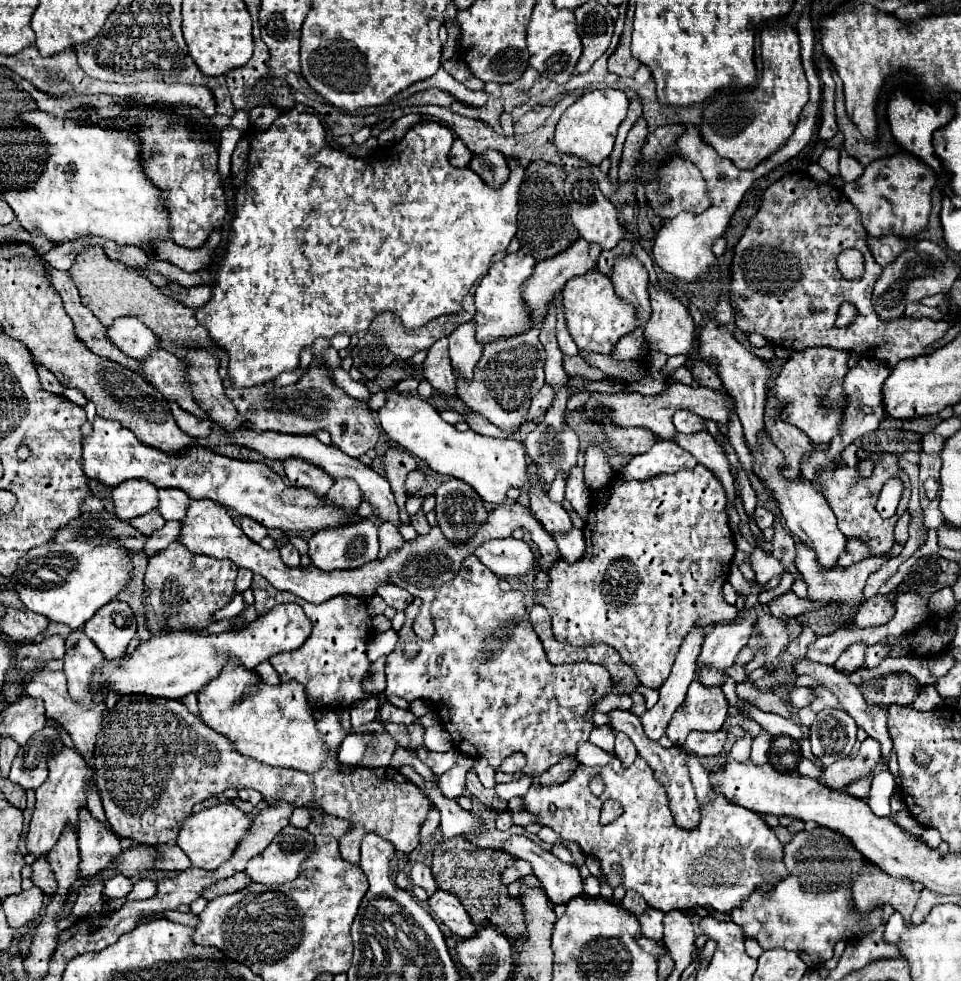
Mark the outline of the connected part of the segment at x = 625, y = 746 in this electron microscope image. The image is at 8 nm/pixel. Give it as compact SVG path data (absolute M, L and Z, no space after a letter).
M616 733L616 751L614 753L622 761L624 767L630 767L638 757L636 747L632 745L632 741L630 741L630 737L626 733Z

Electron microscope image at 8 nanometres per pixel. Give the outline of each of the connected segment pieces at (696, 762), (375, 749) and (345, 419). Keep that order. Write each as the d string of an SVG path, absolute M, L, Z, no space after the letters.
M690 755L690 775L694 779L694 789L696 789L696 799L700 801L700 805L708 803L710 797L710 785L708 785L708 775L704 773L704 765L700 763L700 759L696 755Z
M374 733L374 745L366 749L366 755L360 765L364 767L388 767L398 741L390 733Z
M318 339L312 343L314 351L314 363L310 371L294 385L274 389L272 381L246 387L246 389L226 389L228 397L232 397L232 403L248 421L252 421L252 427L258 431L282 431L282 433L296 433L296 435L314 435L318 429L328 429L332 435L332 445L338 447L348 457L362 457L366 451L370 451L378 441L378 425L374 421L372 411L366 403L348 397L342 389L338 389L326 375L326 371L320 367L322 353L330 347L324 339Z

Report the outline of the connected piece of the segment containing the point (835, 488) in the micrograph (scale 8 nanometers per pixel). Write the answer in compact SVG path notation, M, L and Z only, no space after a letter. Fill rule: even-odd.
M884 453L880 459L874 461L874 473L868 479L858 479L856 471L850 467L840 467L840 469L830 469L830 467L818 467L816 475L820 477L820 489L828 503L832 505L832 511L836 513L838 527L840 531L852 539L860 539L870 547L870 557L880 557L892 549L894 541L894 525L900 519L900 515L906 511L908 501L910 501L910 479L904 473L904 469L898 465L898 455L894 453ZM890 477L900 477L904 483L904 495L898 505L898 513L892 519L882 519L880 513L876 511L876 501L880 495L880 489Z

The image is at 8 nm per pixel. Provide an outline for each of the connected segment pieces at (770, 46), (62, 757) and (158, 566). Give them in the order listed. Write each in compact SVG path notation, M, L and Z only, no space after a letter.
M784 21L766 25L760 33L760 49L764 55L764 69L754 89L722 87L702 103L700 137L738 169L754 169L772 157L792 137L800 113L808 103L808 81L798 55L800 45L796 29Z
M64 747L62 751L56 753L56 757L52 757L52 761L48 761L48 771L50 771L48 779L40 789L36 789L36 809L26 835L28 853L32 853L34 857L48 857L48 853L52 851L52 847L56 845L66 827L74 831L78 829L80 809L88 809L86 805L88 783L90 781L94 783L94 769L88 767L80 753L70 747Z
M174 541L168 549L156 553L148 561L144 577L144 609L148 631L152 635L164 633L168 629L180 631L182 627L202 629L212 623L212 613L228 605L234 597L234 579L238 567L228 559L214 559L208 555L198 555Z

